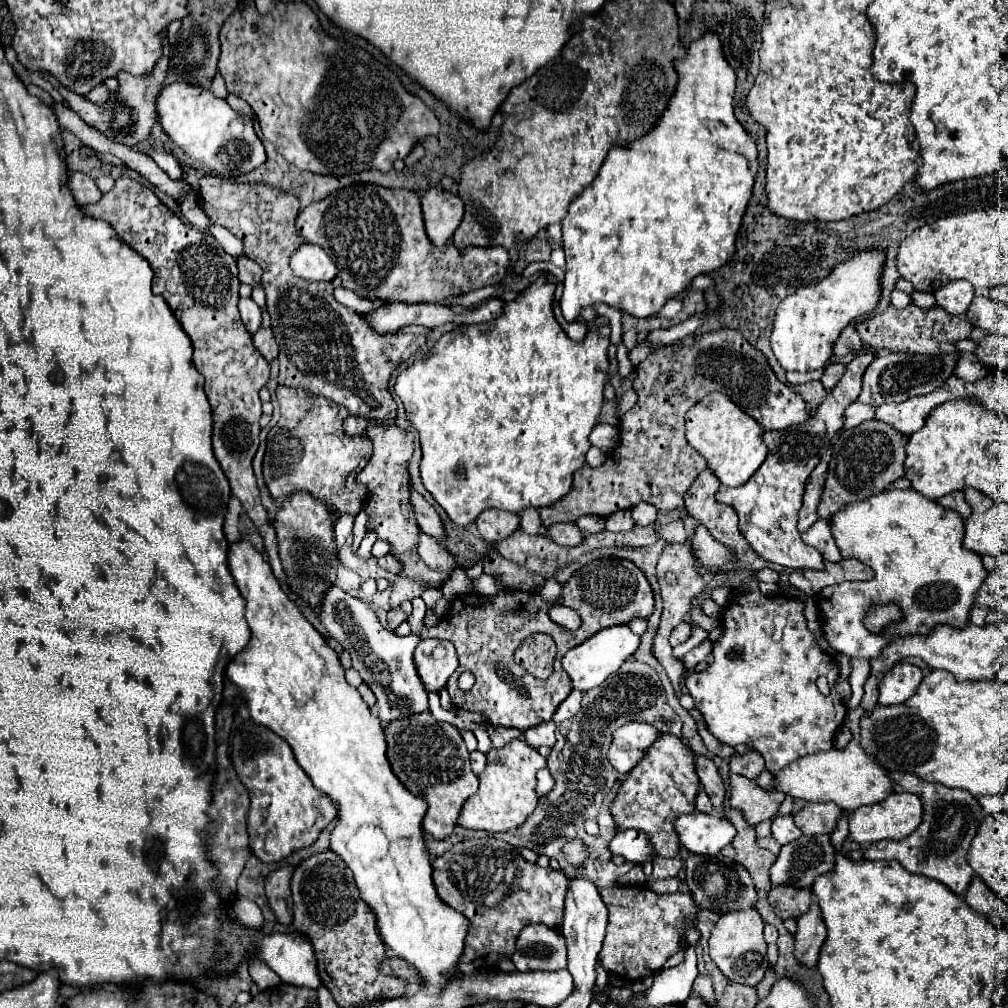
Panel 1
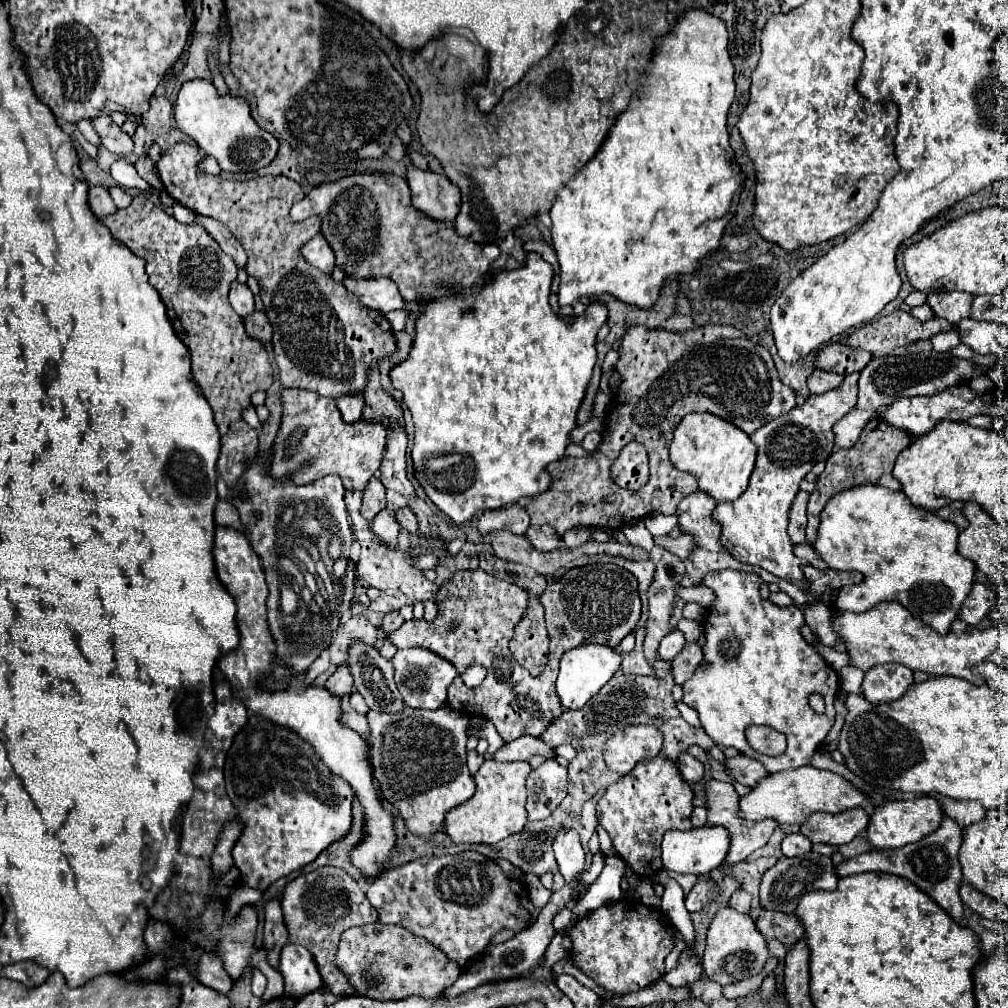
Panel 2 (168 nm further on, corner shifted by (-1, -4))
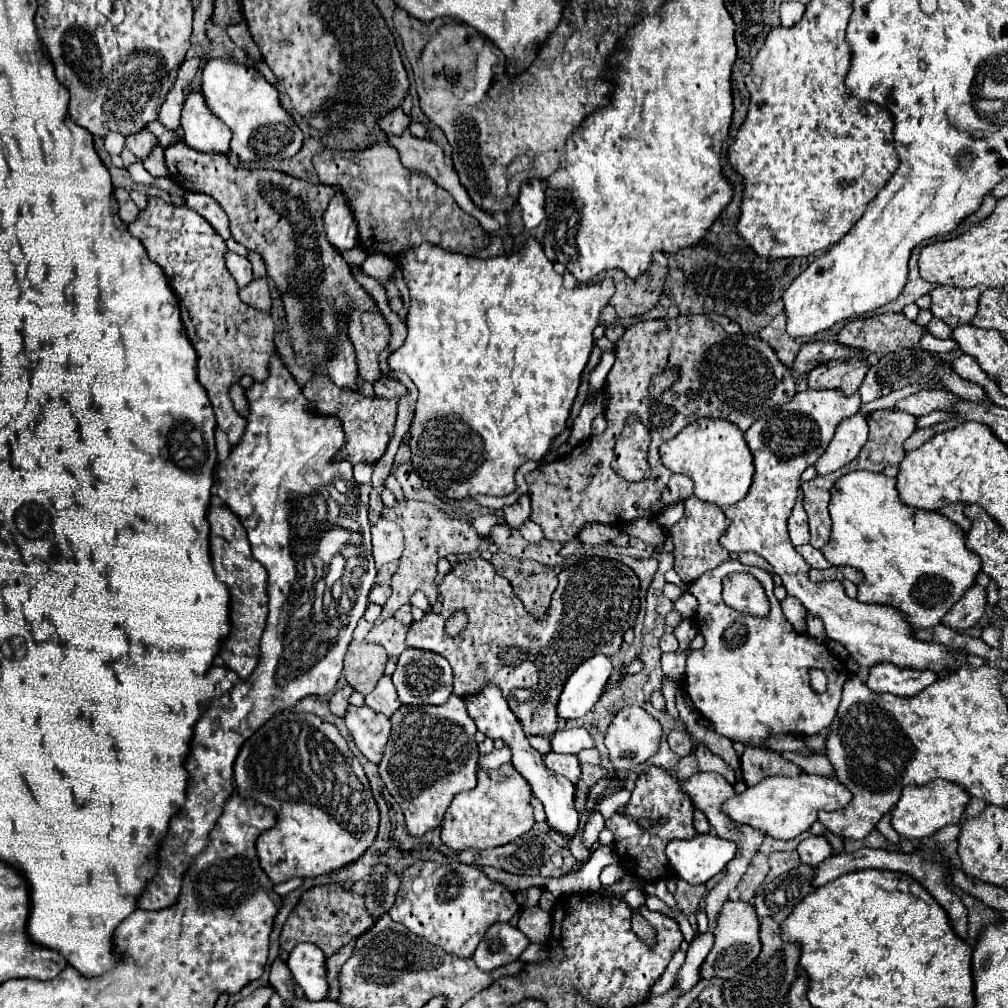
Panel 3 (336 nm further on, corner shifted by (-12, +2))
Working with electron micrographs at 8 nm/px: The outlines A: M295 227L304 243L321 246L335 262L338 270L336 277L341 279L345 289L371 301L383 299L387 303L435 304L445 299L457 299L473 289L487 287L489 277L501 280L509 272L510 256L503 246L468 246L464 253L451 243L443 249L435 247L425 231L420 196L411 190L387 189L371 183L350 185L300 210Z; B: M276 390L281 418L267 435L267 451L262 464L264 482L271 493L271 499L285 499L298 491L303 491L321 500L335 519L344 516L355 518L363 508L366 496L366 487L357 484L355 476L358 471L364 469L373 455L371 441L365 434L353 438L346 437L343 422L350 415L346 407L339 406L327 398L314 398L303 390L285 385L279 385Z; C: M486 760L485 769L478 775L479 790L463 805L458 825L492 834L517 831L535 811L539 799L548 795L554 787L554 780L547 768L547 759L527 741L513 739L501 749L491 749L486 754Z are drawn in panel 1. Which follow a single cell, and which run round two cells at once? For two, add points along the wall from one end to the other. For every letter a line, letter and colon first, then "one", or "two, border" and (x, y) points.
A: one
B: one
C: two, border (546, 766), (541, 768), (535, 775), (536, 791), (540, 797)

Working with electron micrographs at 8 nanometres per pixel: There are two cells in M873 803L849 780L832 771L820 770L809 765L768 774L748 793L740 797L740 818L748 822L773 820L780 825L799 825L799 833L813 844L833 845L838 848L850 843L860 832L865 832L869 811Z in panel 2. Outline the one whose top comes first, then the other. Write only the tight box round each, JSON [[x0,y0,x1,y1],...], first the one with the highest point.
[[737,764,873,826],[799,807,869,848]]

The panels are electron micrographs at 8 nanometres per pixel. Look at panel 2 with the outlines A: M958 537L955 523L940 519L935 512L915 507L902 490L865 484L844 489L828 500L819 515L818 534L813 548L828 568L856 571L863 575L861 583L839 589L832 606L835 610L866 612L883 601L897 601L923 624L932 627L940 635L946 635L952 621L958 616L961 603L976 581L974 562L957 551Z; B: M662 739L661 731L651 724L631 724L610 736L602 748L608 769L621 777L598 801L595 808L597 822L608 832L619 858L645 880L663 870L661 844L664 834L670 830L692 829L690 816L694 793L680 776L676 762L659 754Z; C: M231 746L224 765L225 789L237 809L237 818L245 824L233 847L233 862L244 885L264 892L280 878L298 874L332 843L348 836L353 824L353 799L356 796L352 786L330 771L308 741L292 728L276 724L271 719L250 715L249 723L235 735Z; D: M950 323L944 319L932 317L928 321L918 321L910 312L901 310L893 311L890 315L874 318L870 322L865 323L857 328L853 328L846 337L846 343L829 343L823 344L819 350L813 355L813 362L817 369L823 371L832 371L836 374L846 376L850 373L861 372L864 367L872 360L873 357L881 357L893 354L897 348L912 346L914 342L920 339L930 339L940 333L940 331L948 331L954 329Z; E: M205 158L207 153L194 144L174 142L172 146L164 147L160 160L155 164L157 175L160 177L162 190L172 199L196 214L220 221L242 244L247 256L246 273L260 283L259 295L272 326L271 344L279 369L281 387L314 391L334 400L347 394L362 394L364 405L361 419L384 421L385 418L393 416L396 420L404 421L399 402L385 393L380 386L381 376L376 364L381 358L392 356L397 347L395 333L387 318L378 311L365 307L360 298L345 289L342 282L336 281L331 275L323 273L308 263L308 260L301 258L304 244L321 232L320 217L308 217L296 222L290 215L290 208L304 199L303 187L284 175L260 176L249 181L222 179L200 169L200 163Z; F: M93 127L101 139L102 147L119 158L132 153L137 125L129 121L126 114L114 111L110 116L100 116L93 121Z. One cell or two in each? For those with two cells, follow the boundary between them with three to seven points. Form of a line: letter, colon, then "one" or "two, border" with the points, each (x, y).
A: one
B: two, border (658, 753), (654, 758), (638, 762), (626, 774), (621, 776)
C: one
D: two, border (847, 343), (854, 348), (866, 350), (873, 356)
E: two, border (375, 363), (368, 368), (362, 394)
F: two, border (109, 117), (121, 128), (132, 138)

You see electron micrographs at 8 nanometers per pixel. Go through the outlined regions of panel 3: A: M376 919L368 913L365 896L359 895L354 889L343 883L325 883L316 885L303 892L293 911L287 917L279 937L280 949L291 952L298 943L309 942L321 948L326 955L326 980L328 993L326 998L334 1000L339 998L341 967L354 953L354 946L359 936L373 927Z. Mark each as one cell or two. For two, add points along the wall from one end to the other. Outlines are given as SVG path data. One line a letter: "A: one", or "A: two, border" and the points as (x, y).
A: two, border (355, 941), (353, 940), (345, 944), (327, 957)

